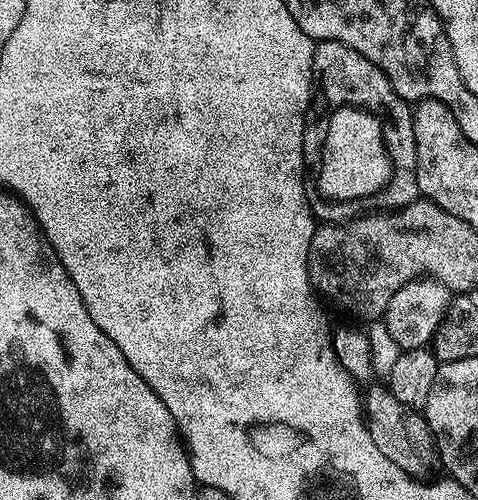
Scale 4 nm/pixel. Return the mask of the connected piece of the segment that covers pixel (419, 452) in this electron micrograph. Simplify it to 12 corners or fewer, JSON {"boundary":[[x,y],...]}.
{"boundary":[[385,386],[364,395],[380,453],[426,477],[439,462],[425,414]]}

